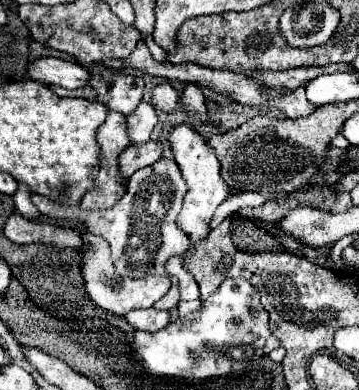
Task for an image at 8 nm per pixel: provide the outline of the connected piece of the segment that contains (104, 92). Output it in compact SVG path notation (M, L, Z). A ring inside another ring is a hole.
M95 73L91 75L91 81L85 89L61 89L61 87L51 87L53 93L63 95L63 97L87 97L95 99L107 109L117 111L121 115L131 115L135 107L143 99L143 79L137 75L121 75L121 73Z

